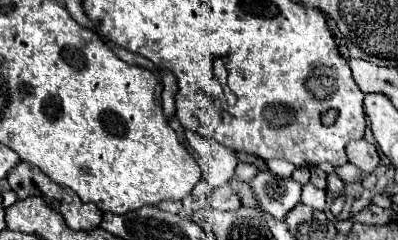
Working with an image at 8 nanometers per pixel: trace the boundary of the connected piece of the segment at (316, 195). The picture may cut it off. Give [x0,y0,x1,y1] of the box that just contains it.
[301,184,325,210]

